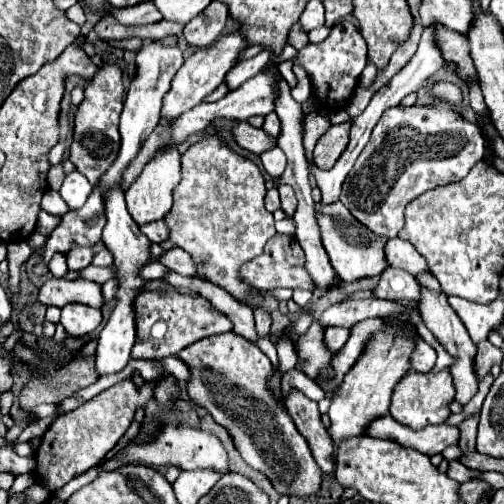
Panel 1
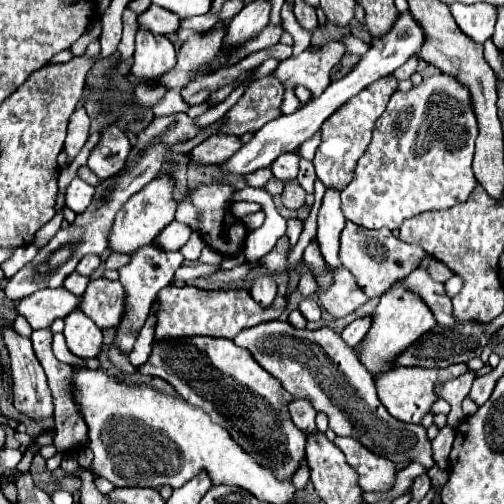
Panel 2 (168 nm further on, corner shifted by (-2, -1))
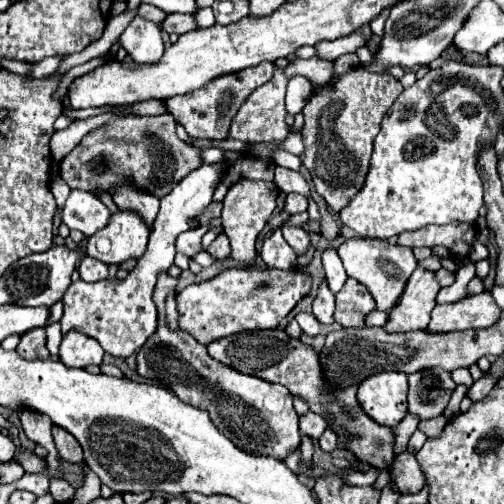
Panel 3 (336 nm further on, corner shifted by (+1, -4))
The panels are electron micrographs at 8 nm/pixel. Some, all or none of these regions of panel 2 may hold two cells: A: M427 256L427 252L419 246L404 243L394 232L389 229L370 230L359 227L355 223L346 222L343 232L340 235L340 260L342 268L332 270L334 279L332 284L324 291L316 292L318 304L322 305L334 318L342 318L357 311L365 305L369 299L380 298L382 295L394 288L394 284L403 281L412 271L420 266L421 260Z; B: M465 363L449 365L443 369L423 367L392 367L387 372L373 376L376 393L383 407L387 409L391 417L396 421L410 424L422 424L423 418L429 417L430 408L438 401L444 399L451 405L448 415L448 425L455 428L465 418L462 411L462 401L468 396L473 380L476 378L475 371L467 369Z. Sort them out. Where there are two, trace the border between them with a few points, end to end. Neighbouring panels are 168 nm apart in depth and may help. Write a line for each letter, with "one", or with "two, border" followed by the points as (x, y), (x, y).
A: two, border (342, 268), (345, 267), (350, 272), (358, 286), (370, 297)
B: two, border (469, 370), (459, 376), (437, 383), (433, 387), (433, 392), (438, 398)

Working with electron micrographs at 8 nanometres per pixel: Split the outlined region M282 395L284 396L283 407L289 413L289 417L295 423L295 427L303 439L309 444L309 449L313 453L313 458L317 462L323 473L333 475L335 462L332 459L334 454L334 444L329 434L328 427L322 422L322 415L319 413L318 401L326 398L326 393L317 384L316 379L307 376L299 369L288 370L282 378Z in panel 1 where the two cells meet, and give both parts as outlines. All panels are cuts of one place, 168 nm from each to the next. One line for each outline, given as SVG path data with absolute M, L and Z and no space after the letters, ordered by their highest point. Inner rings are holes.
M299 369L288 370L282 378L282 395L284 397L287 396L287 393L292 388L304 392L307 397L315 401L326 398L326 393L317 384L316 379L307 376Z
M290 389L284 397L283 407L295 423L303 439L309 444L313 458L323 473L333 475L335 462L332 459L334 444L328 427L322 422L318 401L310 399L304 392Z

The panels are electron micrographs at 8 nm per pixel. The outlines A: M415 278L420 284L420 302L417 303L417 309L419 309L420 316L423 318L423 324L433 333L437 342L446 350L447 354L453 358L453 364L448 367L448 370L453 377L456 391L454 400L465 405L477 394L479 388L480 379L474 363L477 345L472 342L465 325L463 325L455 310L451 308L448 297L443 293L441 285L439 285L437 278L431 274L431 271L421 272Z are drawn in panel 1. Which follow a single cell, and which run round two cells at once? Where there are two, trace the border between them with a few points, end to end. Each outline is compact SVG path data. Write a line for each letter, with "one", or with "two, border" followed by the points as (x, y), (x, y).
A: one

